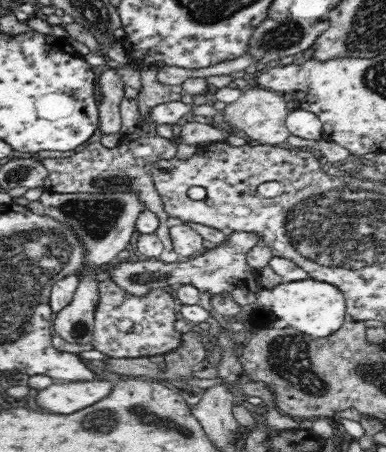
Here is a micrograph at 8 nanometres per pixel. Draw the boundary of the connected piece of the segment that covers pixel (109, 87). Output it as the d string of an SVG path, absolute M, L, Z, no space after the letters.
M107 69L99 76L98 127L103 134L119 132L121 128L121 102L125 98L127 82L115 69Z

